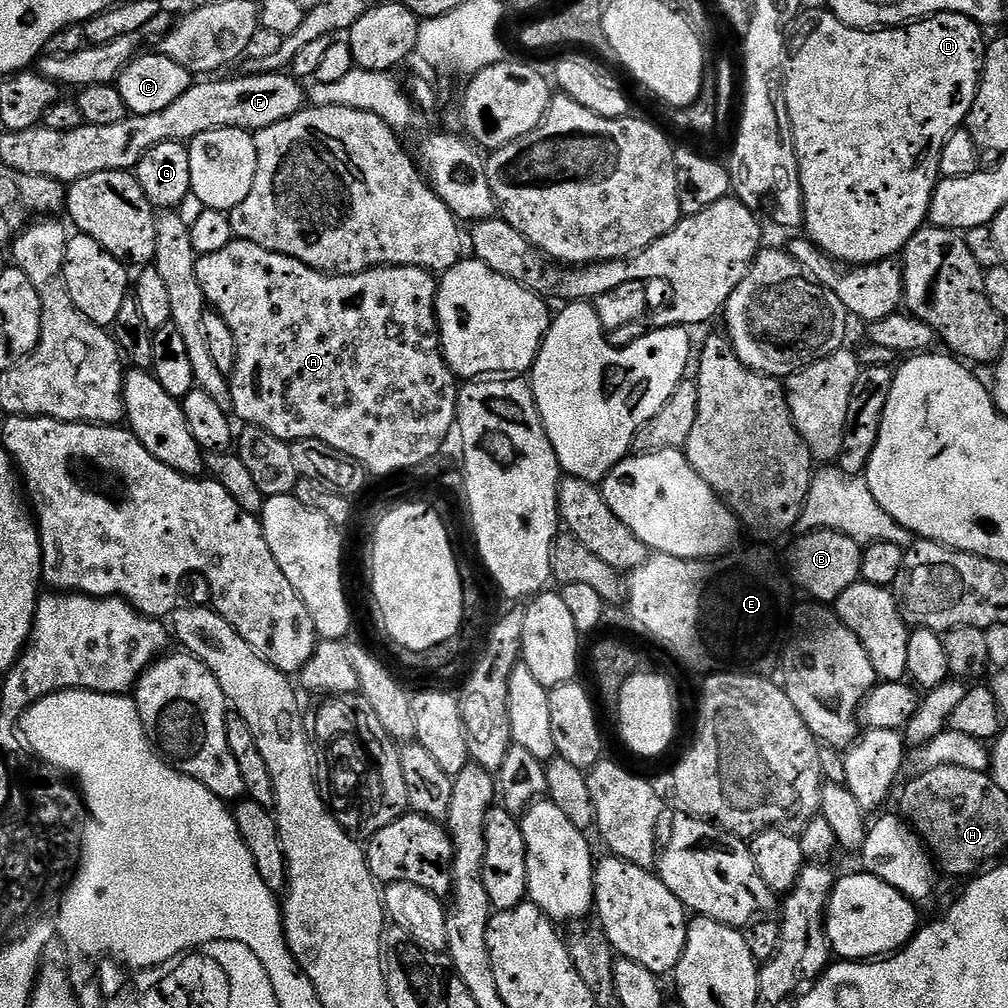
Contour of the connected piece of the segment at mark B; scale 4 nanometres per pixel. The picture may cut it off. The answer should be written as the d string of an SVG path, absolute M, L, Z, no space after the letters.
M827 530L805 532L799 538L792 552L792 576L816 599L813 601L835 602L861 579L864 548L854 538Z

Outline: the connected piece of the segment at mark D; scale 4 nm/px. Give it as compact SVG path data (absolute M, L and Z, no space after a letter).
M824 10L816 20L816 29L801 42L800 49L793 56L791 53L784 69L784 101L788 107L788 121L792 123L792 137L800 167L800 189L804 195L802 228L803 231L808 231L805 232L807 239L817 244L827 256L832 256L849 266L878 264L903 253L910 238L914 238L918 229L925 227L932 195L941 179L942 146L946 138L950 138L950 134L967 121L968 111L972 108L980 85L986 47L984 32L985 29L976 21L957 12L940 12L937 16L926 16L923 20L913 20L894 28L865 30L846 26L831 10Z

